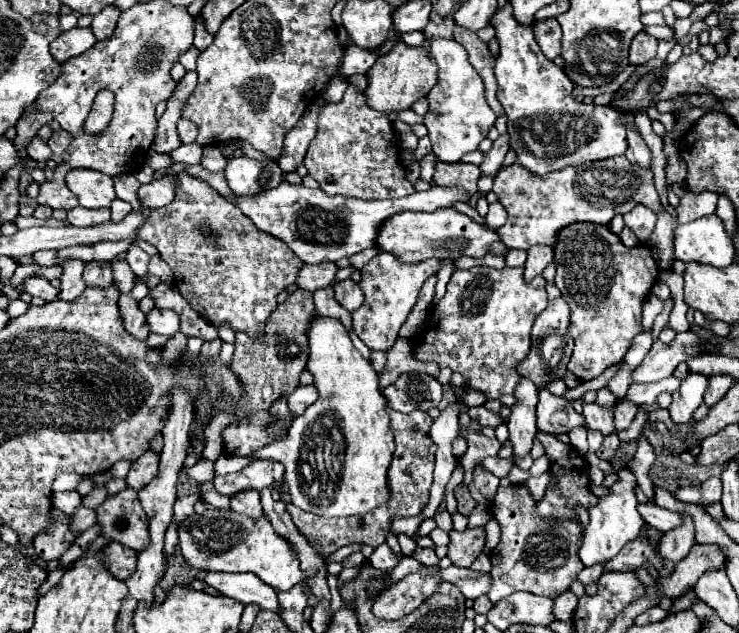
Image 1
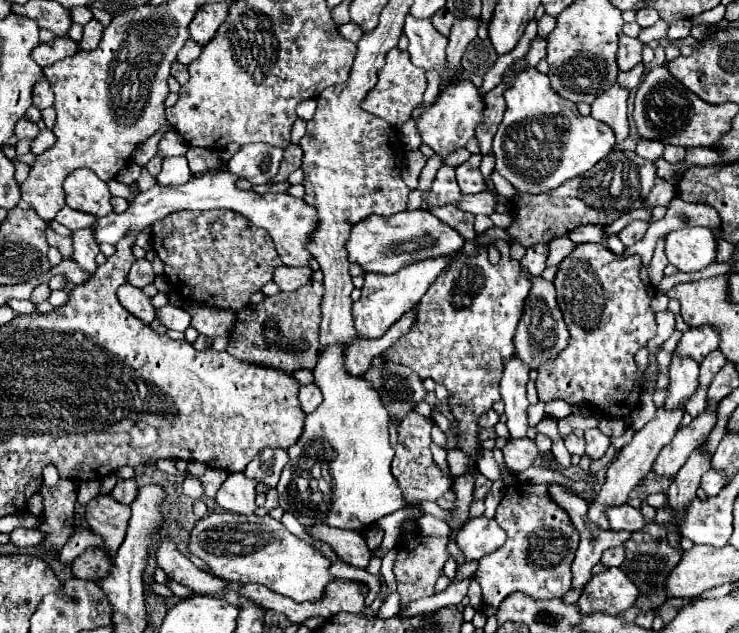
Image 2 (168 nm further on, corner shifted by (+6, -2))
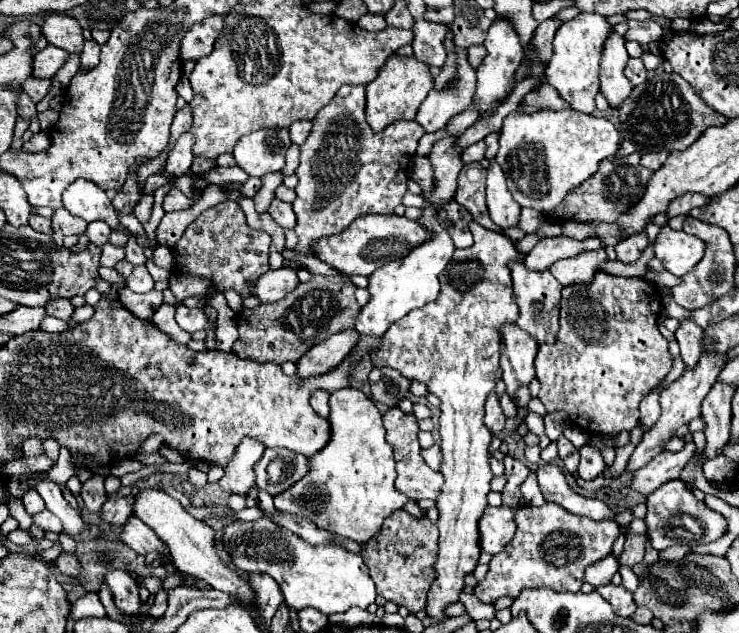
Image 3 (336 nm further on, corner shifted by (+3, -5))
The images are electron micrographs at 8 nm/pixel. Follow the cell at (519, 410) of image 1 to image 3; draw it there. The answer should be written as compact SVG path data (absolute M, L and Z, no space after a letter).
M518 325L502 327L502 357L500 367L504 371L506 393L518 407L518 389L530 385L534 379L534 359L538 353L536 341Z

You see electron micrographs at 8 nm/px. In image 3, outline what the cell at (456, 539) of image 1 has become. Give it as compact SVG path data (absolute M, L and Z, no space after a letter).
M486 507L484 515L478 521L480 531L480 549L484 553L496 555L504 551L508 541L516 533L514 511L510 507Z

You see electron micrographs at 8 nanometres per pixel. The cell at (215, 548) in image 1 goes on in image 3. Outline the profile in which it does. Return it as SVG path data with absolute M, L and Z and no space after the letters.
M272 519L234 521L224 527L224 547L232 557L236 569L244 573L266 573L280 585L284 601L292 609L314 607L324 615L348 611L350 607L366 609L376 599L376 587L370 579L368 567L360 555L346 551L340 545L314 547L302 541L292 531L278 527Z

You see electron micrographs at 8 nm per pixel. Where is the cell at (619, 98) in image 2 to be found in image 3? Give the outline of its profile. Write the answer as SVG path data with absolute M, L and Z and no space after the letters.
M614 31L604 45L600 63L600 93L608 99L612 109L620 109L624 99L628 99L630 91L634 89L624 75L626 61L628 53L624 47L624 39Z

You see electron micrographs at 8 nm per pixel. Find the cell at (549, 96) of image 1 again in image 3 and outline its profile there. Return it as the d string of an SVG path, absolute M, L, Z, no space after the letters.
M516 109L504 119L500 129L500 151L496 161L520 207L532 207L546 215L572 187L594 175L598 163L618 151L620 141L618 129L608 119L584 115L574 109L538 109L534 113Z

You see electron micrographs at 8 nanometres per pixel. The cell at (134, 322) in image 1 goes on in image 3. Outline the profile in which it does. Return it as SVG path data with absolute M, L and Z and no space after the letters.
M124 287L120 291L120 301L126 309L130 309L136 317L150 321L152 315L156 313L156 309L162 305L162 293L160 291L148 291L148 293L134 293L128 287Z

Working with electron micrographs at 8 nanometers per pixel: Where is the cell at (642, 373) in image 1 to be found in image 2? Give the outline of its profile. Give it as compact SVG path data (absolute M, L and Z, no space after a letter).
M711 324L691 328L683 334L683 338L677 344L677 354L679 356L691 356L697 362L703 362L703 358L719 348L719 334Z

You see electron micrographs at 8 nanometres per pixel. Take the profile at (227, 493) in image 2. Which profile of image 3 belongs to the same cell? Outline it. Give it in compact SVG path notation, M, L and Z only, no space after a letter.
M244 439L236 453L234 459L228 463L228 467L224 469L224 477L218 481L220 487L230 493L230 495L246 495L252 487L254 487L254 463L262 457L264 453L264 445L254 441L254 439Z

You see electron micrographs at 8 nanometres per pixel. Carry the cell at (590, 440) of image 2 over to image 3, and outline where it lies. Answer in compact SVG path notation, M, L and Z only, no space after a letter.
M584 445L580 449L580 467L578 467L578 477L590 481L596 479L600 473L606 471L606 463L602 459L600 449L592 447L592 445Z

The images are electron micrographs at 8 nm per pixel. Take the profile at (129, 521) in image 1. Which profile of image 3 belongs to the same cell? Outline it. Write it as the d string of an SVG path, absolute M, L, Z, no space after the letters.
M92 475L84 485L82 485L82 499L84 505L90 513L100 513L102 505L108 499L108 493L104 489L104 475Z

